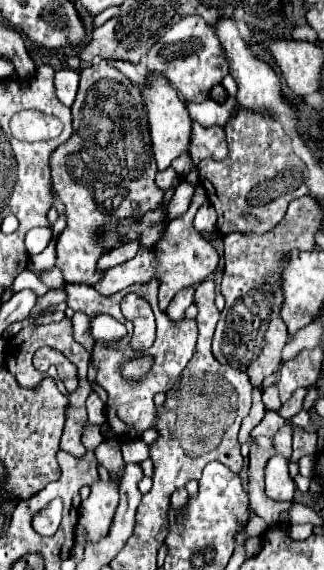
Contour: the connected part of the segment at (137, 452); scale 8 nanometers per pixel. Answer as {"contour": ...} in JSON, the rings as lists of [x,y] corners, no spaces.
{"contour":[[[138,439],[138,441],[128,441],[128,443],[122,443],[124,465],[148,459],[148,451],[150,451],[150,447],[148,447],[148,445],[146,445],[142,439]]]}

